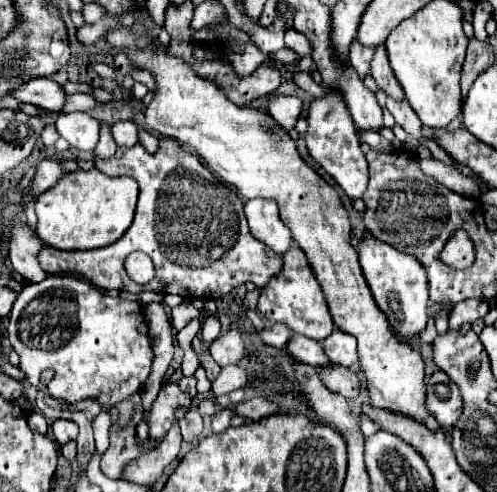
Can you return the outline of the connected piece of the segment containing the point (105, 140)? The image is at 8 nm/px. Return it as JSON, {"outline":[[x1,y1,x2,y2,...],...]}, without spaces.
{"outline":[[102,126,100,128,100,140,98,140,98,146,94,148,94,158,112,158,116,154,116,144,112,140,112,134,108,130,108,126]]}

